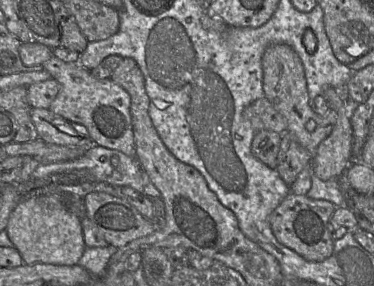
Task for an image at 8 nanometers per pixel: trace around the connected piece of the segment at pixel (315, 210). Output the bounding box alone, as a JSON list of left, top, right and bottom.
[269,192,337,262]

